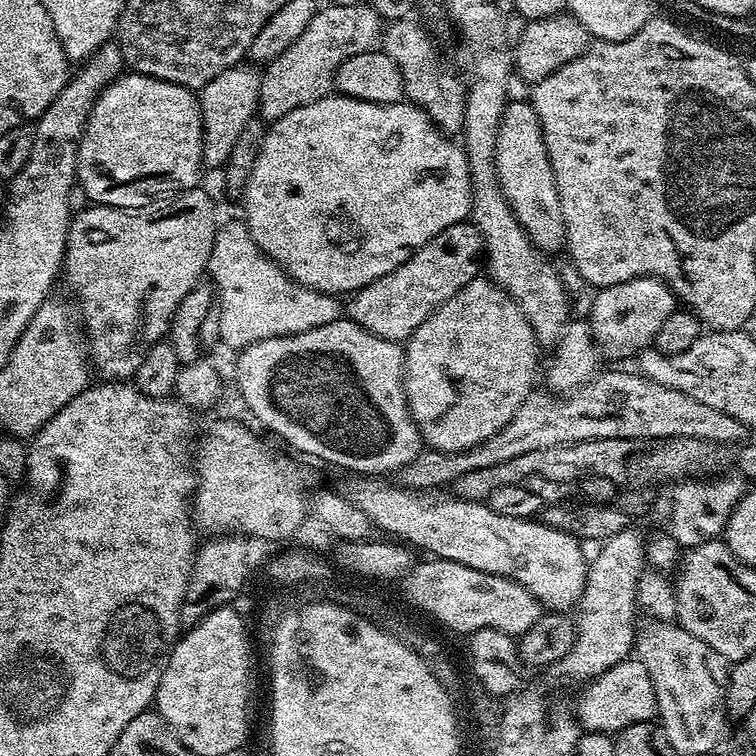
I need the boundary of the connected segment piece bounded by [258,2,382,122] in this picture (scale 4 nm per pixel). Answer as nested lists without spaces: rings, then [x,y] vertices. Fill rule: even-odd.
[[[332,2],[329,8],[321,7],[302,36],[263,69],[259,115],[271,122],[282,118],[282,114],[290,114],[290,110],[298,110],[298,106],[306,106],[321,96],[329,95],[334,88],[338,66],[342,66],[347,56],[373,51],[381,36],[382,21],[371,3],[338,6]]]

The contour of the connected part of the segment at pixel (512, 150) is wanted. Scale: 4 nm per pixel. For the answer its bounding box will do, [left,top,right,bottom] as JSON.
[496,100,566,254]

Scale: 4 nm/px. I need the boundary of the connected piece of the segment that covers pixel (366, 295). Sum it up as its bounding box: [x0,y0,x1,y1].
[346,224,484,342]

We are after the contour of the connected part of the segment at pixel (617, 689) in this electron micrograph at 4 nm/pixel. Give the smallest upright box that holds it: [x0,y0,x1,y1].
[574,658,657,734]

